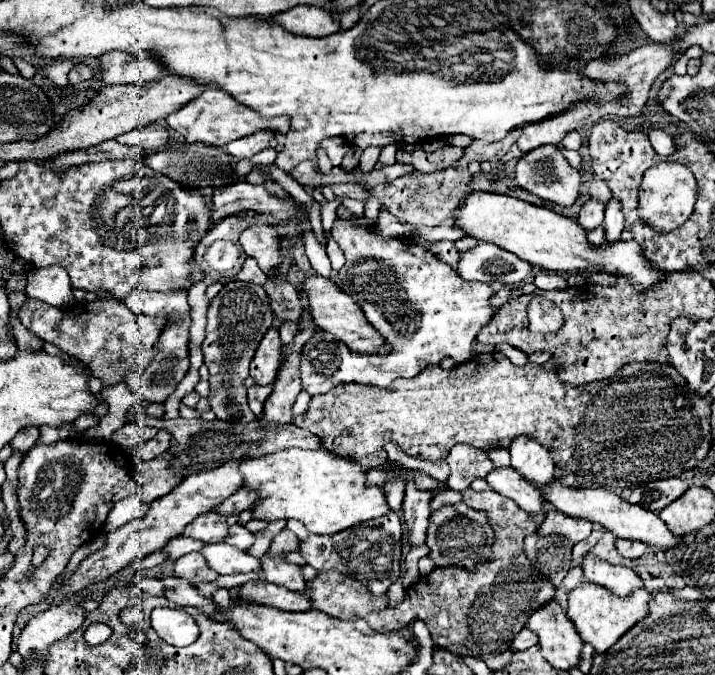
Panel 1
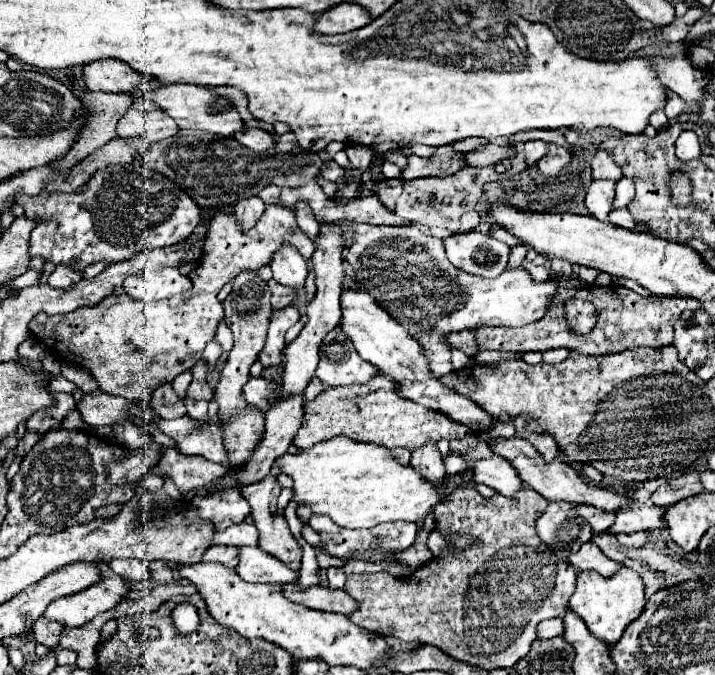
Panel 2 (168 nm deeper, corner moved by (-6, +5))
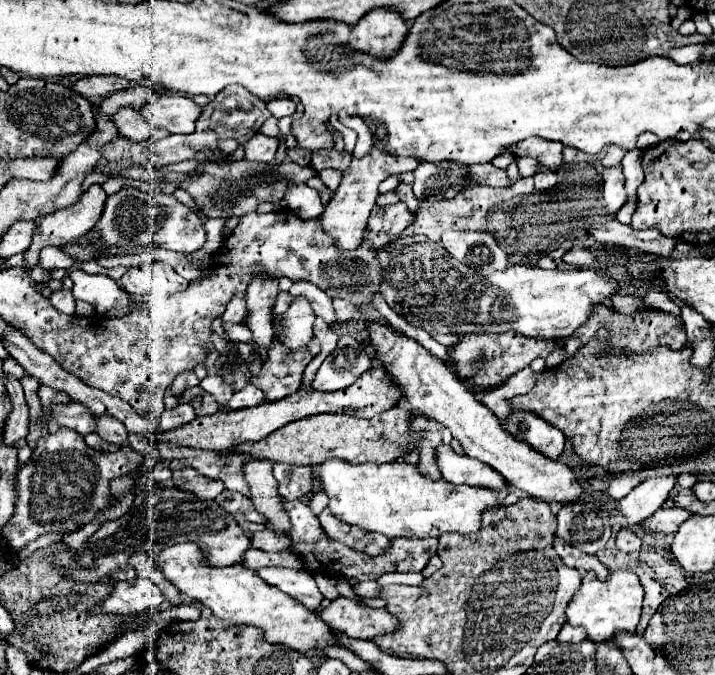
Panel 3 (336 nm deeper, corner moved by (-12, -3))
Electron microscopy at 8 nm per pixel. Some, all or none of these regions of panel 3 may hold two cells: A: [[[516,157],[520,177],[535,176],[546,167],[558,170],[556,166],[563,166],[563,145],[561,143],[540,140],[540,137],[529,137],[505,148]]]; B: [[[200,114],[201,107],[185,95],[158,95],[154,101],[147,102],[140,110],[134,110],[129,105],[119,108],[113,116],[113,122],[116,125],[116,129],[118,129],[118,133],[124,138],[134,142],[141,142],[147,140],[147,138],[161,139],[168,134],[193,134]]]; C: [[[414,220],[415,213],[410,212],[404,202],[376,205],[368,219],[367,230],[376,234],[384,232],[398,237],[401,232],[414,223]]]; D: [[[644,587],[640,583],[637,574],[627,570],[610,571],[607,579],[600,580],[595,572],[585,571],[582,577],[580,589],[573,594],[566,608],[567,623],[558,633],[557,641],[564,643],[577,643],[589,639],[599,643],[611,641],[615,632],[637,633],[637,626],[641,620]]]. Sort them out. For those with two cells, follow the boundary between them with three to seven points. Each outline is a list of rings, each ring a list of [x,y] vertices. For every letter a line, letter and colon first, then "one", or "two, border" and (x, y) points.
A: two, border (516, 157), (529, 156), (542, 166)
B: two, border (139, 110), (139, 113), (149, 123), (158, 128), (163, 128), (168, 133)
C: one
D: two, border (566, 623), (582, 627), (588, 638)

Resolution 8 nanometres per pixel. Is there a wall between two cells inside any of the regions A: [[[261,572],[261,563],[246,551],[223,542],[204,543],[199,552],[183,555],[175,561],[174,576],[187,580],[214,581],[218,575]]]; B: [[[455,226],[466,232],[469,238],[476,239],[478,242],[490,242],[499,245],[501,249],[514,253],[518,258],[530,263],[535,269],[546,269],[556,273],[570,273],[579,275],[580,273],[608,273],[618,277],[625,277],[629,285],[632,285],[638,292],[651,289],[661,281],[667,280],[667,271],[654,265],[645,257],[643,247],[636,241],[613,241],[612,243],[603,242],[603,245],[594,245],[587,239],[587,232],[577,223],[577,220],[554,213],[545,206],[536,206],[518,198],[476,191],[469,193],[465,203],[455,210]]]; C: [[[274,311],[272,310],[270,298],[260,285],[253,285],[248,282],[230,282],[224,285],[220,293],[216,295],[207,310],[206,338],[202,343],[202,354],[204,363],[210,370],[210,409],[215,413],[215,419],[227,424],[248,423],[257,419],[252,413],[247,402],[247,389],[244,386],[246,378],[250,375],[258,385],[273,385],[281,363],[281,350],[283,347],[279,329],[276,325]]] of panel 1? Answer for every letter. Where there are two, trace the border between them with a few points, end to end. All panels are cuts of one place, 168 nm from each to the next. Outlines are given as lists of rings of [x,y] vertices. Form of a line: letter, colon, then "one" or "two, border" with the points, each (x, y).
A: two, border (198, 552), (203, 556), (207, 564), (219, 574)
B: one
C: two, border (275, 325), (263, 335), (257, 344), (248, 365), (249, 374)

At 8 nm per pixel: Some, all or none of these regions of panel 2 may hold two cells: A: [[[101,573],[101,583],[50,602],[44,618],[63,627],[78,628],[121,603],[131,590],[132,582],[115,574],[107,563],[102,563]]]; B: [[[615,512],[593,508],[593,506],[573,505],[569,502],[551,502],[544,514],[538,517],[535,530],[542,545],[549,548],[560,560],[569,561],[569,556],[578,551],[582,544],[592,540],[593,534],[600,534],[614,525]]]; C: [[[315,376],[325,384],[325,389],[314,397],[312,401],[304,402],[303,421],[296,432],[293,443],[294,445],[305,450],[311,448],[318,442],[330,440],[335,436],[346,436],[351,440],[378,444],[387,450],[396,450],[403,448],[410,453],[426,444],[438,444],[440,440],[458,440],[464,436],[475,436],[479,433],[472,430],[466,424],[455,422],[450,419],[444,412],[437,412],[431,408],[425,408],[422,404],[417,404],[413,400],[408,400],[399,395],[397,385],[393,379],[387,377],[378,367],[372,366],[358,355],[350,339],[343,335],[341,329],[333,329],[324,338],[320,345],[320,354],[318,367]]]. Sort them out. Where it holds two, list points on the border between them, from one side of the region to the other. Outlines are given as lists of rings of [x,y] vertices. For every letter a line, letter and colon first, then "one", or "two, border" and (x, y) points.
A: one
B: two, border (576, 506), (574, 510), (590, 526), (593, 533)
C: two, border (381, 373), (365, 383), (351, 383), (328, 386), (326, 388)

